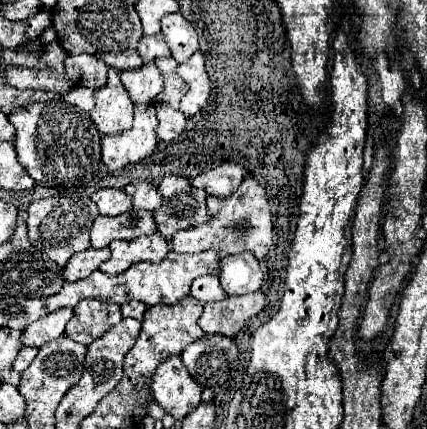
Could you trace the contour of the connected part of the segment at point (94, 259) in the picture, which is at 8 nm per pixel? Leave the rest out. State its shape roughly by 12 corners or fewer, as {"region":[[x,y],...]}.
{"region":[[110,248],[74,254],[64,276],[70,282],[86,278],[110,258]]}

